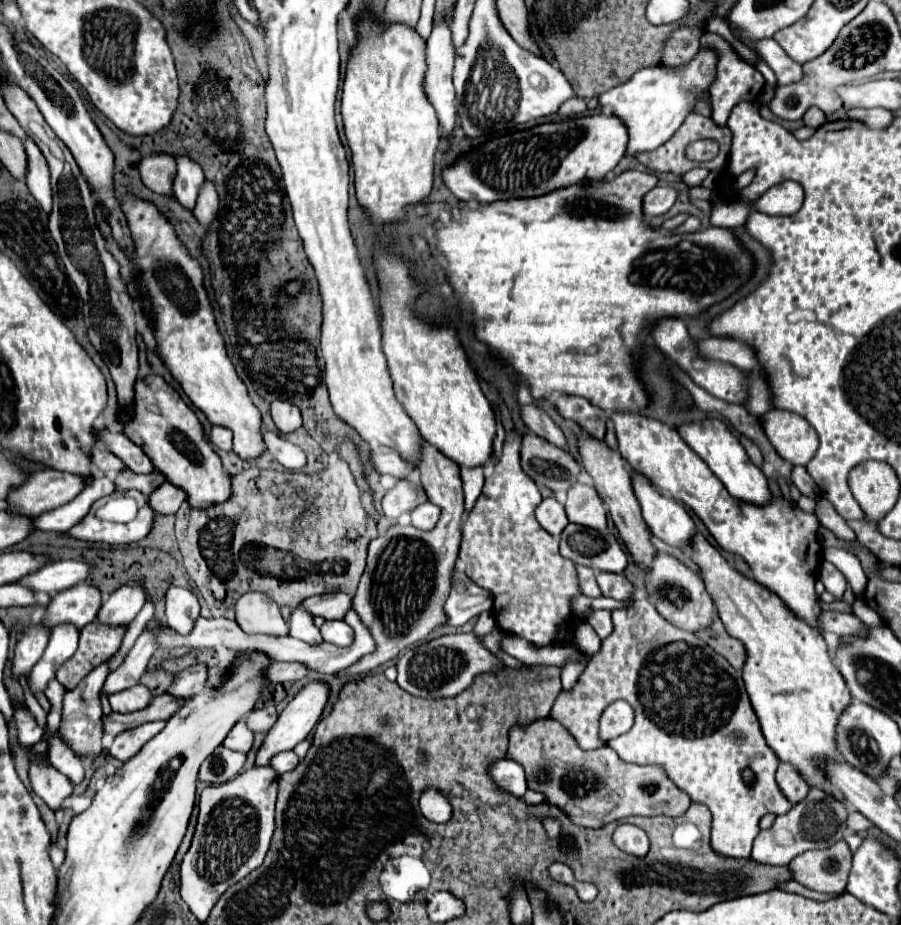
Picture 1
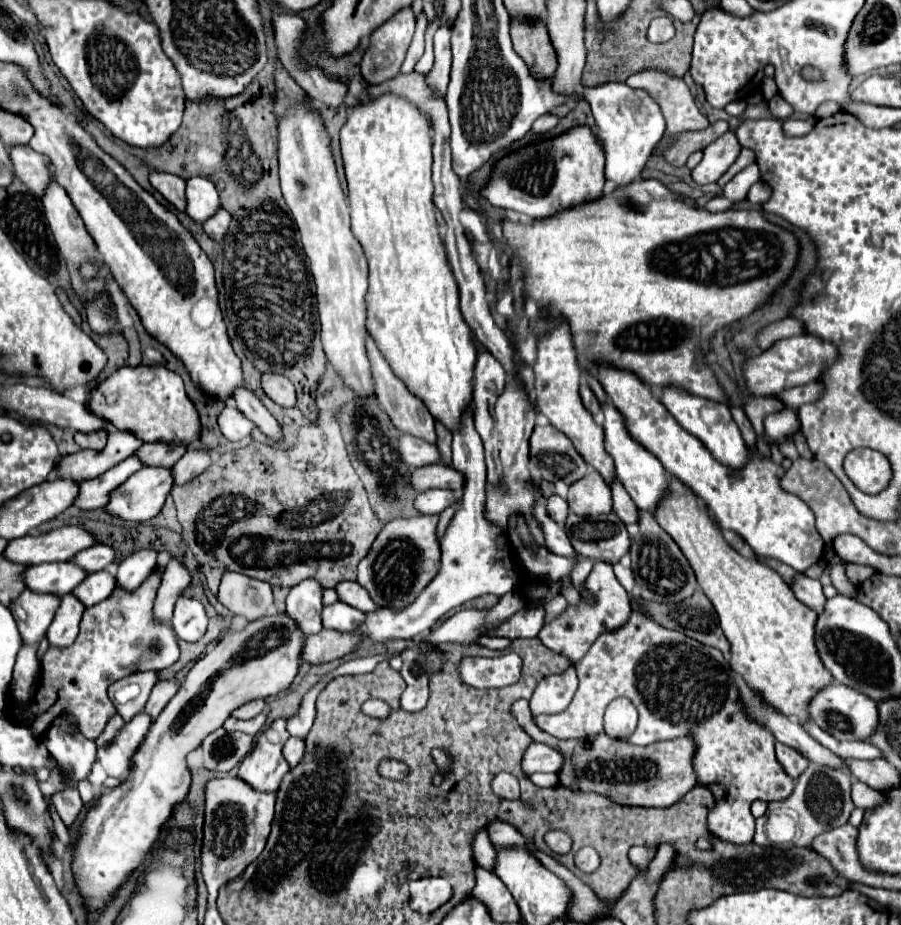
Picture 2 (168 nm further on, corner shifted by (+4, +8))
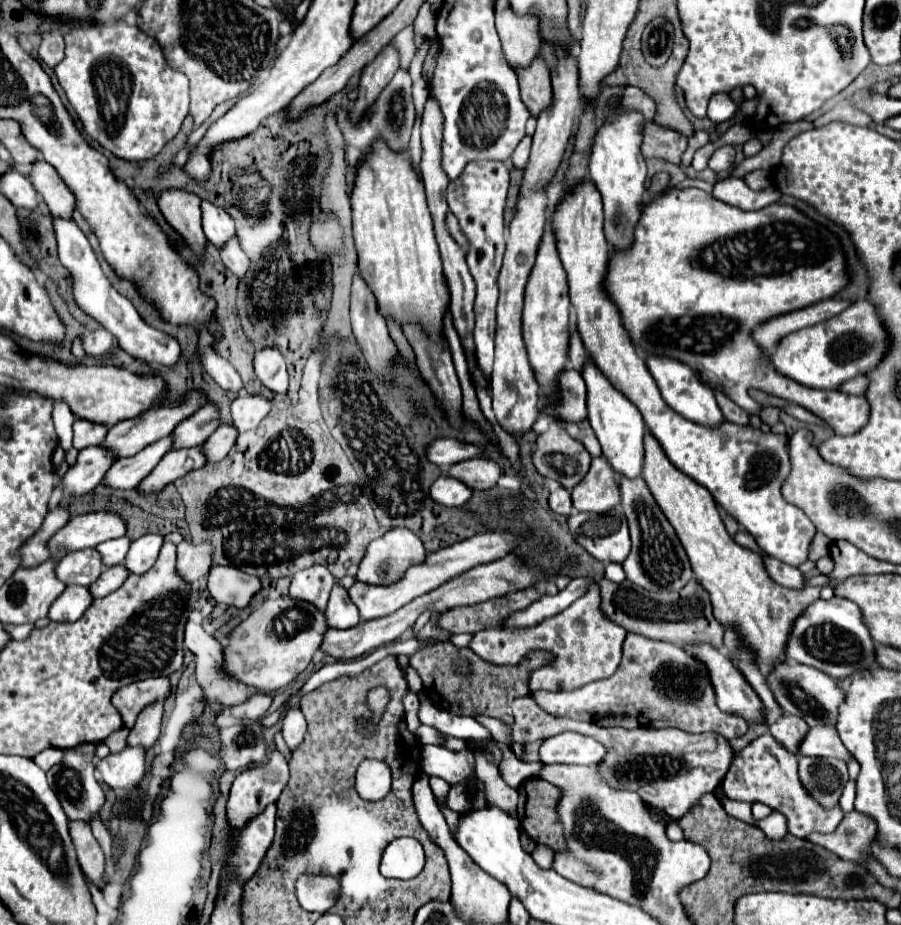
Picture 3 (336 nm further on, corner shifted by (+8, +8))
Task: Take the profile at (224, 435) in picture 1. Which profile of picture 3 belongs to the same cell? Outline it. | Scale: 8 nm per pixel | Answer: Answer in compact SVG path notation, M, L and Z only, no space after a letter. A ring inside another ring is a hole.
M262 394L238 396L232 402L232 422L240 432L254 430L272 410L272 400Z

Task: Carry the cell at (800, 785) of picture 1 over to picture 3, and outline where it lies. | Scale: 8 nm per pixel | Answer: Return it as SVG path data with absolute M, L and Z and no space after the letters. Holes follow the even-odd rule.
M782 714L776 722L772 722L768 726L770 734L774 734L774 738L784 744L788 750L798 754L798 740L802 740L802 736L806 736L808 732L808 724L804 720L800 720L798 716L790 716L790 714Z

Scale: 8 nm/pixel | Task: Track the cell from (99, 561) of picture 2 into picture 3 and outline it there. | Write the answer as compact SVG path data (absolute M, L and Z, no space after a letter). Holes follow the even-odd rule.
M122 536L122 538L116 538L116 540L102 542L96 548L98 548L98 552L102 552L104 566L116 566L116 564L122 564L124 562L130 544L132 544L132 540L128 536Z

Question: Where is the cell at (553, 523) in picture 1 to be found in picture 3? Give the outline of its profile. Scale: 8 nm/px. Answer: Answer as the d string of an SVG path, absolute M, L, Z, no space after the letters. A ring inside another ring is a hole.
M558 488L556 492L550 494L550 508L556 514L564 514L568 516L572 512L572 500L570 500L570 492L566 488Z

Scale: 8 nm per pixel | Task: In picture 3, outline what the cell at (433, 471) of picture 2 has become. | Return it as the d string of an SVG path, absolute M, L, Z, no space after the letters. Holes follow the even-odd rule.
M472 458L464 460L460 464L454 464L448 470L450 476L458 476L464 484L470 484L474 490L490 490L496 486L498 478L504 474L504 470L498 466L498 462L488 458Z

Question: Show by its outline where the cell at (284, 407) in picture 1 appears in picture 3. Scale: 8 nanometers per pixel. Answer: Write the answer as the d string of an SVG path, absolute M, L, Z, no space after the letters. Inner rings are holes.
M272 346L258 348L254 354L254 370L266 388L270 388L274 392L288 390L286 362L284 362L284 356L280 354L278 348L272 348Z

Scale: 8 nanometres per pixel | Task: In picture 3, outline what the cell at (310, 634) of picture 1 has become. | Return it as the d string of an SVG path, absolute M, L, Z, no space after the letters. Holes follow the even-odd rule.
M310 566L294 574L290 584L290 596L300 600L310 600L312 604L318 604L318 608L324 610L334 584L336 578L330 574L328 568Z

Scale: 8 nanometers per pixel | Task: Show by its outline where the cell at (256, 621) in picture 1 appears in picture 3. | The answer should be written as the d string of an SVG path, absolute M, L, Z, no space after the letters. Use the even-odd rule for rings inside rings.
M214 566L210 570L208 590L218 604L246 608L260 590L260 580L234 566Z

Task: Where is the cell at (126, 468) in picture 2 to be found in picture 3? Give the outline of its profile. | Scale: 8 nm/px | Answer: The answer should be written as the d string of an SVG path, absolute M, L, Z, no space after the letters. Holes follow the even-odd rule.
M170 434L158 442L148 444L146 448L142 448L142 452L118 460L106 474L104 482L110 488L122 488L122 490L136 488L156 468L162 456L172 450L172 442L174 442L174 436Z

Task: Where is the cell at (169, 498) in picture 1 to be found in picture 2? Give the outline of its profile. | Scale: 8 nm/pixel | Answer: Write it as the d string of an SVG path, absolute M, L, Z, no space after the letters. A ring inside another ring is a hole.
M188 450L174 466L172 466L172 478L174 486L182 486L200 472L204 472L210 466L210 454L206 450Z

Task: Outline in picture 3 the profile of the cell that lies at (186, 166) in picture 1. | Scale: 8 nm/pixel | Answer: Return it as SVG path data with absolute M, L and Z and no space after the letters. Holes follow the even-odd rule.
M202 200L202 226L208 240L218 250L224 248L230 238L236 236L236 226L234 226L234 220L228 216L228 212L210 204L208 200Z

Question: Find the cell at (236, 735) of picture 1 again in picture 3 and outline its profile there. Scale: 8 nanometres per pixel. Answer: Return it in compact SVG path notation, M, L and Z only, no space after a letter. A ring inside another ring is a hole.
M248 686L250 691L250 698L238 706L234 706L230 710L232 716L238 716L238 718L250 718L250 720L260 720L270 704L272 704L272 696L270 694L262 694L262 692L257 692L253 687Z

